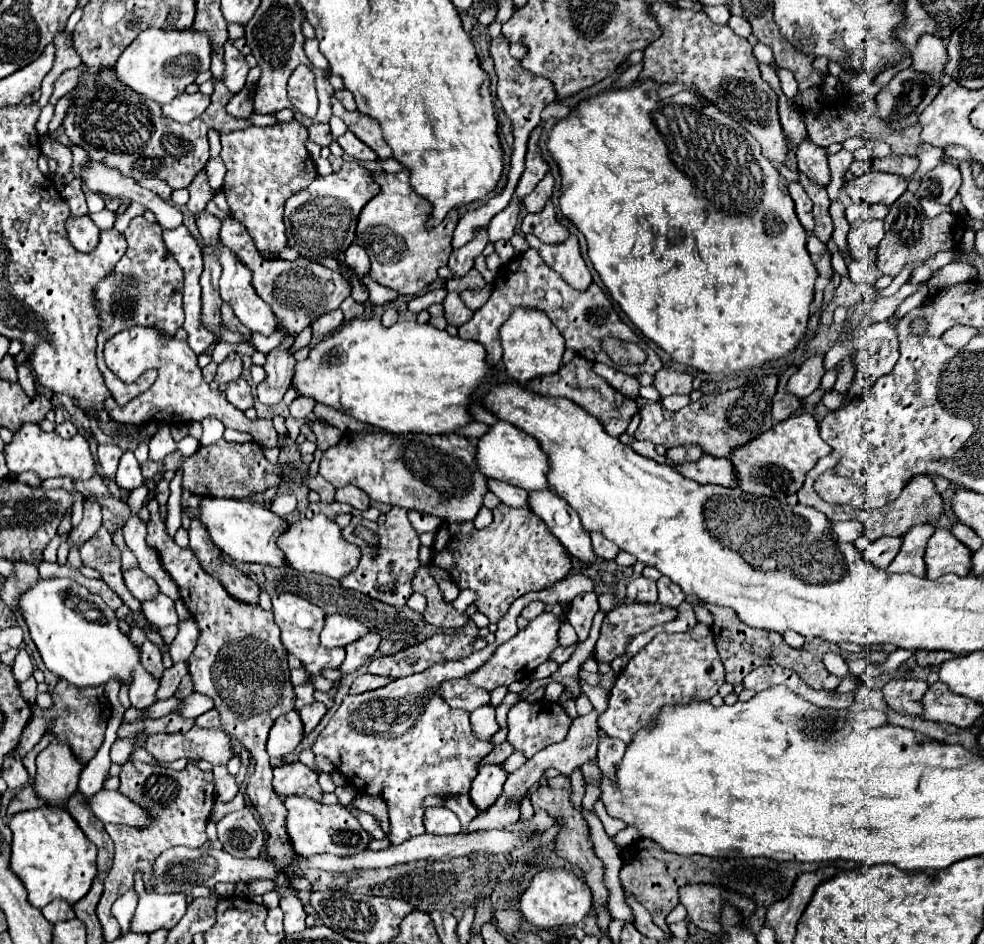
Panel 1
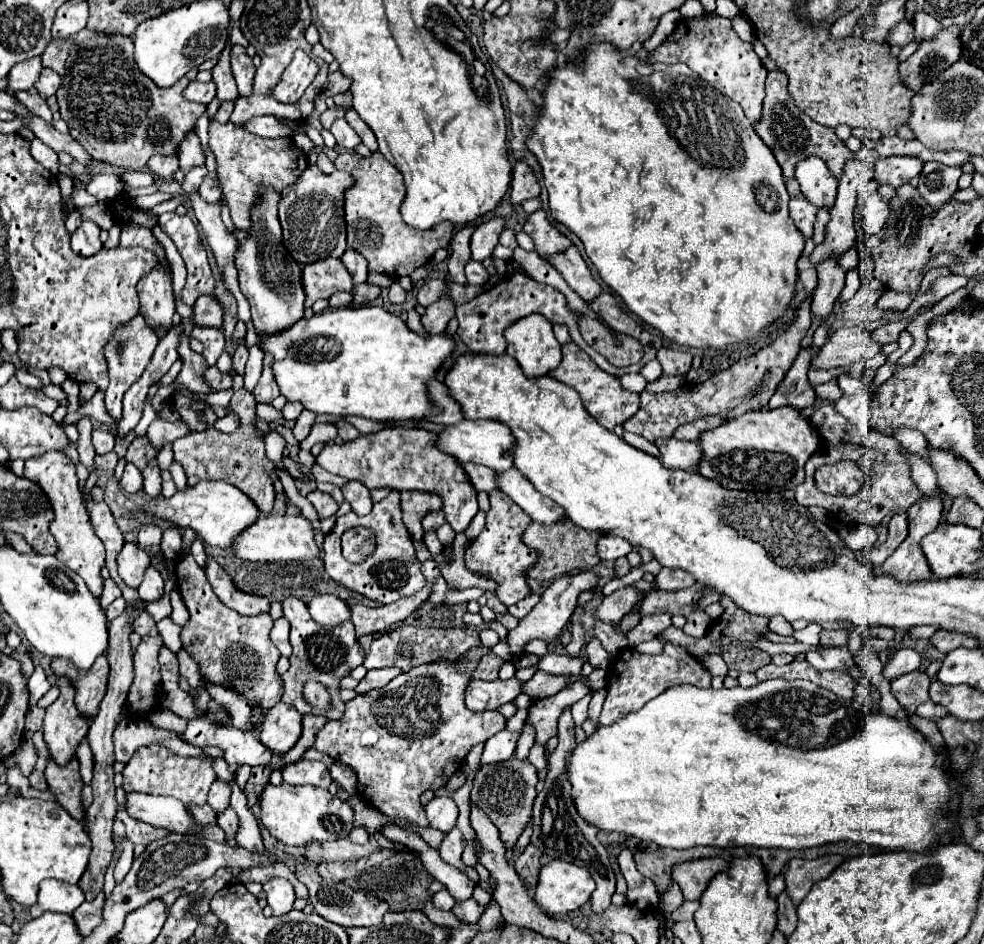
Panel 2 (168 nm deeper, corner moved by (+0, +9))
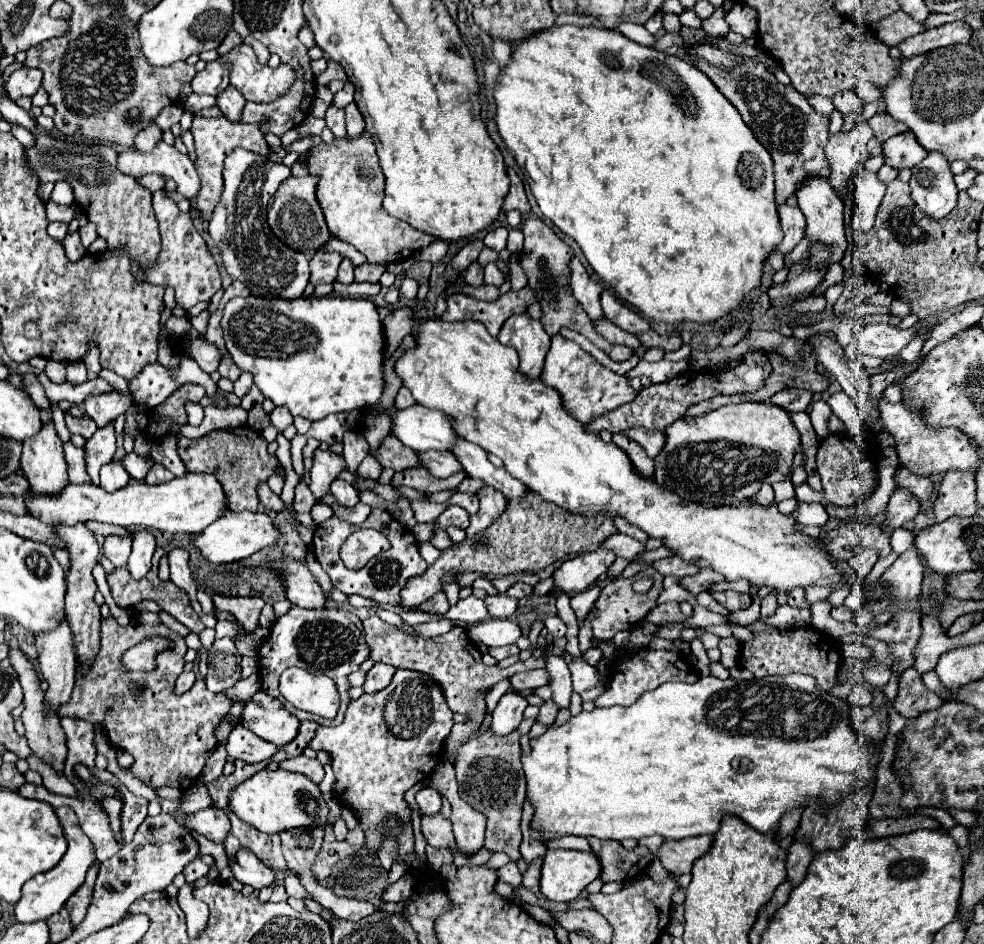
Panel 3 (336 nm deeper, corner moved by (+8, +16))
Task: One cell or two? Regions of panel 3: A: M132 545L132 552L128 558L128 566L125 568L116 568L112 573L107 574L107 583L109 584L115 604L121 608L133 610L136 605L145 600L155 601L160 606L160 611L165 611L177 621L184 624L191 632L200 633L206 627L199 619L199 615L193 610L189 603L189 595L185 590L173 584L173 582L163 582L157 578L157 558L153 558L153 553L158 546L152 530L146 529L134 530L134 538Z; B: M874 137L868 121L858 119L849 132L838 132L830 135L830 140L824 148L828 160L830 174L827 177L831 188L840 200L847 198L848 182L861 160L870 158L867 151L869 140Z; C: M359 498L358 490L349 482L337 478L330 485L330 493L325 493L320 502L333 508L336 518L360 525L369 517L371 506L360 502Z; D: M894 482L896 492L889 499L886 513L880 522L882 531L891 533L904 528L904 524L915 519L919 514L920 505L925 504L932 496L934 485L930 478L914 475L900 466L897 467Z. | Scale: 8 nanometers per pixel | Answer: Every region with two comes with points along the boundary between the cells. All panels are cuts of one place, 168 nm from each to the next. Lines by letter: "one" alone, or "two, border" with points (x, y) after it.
A: two, border (153, 558), (149, 571), (138, 580), (128, 572), (127, 567)
B: one
C: two, border (330, 493), (341, 505), (347, 507), (352, 507), (359, 502)
D: two, border (897, 488), (899, 486), (904, 488), (920, 504)

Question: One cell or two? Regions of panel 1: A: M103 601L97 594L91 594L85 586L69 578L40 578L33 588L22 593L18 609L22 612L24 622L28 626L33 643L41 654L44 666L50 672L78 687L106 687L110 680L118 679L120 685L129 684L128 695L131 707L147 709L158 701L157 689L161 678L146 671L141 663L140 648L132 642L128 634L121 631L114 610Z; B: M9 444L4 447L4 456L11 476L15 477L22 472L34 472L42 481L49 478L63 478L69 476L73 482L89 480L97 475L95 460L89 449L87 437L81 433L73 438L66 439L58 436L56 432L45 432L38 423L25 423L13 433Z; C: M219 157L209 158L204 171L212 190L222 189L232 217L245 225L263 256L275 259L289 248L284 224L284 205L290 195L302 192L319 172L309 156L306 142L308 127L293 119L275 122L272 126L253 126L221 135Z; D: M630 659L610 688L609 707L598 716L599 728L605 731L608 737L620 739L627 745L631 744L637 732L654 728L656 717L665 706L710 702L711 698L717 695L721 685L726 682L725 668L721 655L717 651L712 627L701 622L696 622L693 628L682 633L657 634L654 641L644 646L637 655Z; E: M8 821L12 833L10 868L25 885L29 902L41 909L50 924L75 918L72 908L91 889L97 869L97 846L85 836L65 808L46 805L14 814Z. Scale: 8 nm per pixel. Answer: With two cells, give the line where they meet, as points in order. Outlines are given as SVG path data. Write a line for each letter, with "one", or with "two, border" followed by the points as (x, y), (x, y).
A: one
B: one
C: two, border (220, 156), (225, 169), (221, 184), (222, 188)
D: one
E: two, border (71, 906), (63, 899), (58, 898), (51, 900), (41, 909)

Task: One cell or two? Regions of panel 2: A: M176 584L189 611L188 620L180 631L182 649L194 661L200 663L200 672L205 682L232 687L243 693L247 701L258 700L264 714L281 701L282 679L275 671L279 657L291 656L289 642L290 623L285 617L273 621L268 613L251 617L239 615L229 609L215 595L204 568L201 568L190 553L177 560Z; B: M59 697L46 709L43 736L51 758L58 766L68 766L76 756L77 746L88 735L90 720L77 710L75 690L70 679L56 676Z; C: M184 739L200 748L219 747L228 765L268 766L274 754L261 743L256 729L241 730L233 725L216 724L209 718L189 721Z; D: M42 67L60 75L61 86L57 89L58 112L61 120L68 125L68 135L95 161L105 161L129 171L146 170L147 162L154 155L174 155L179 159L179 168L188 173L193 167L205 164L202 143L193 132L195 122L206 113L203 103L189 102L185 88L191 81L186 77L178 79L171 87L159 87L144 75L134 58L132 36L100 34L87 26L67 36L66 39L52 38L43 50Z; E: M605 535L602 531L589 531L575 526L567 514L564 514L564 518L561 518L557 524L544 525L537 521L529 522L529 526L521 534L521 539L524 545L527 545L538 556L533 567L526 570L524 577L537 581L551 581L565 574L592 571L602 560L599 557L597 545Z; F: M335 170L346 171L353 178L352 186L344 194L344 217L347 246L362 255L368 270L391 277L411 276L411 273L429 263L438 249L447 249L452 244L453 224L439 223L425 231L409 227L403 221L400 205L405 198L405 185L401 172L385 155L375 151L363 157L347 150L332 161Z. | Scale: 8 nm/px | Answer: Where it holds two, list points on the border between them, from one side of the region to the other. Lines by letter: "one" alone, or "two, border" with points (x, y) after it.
A: two, border (274, 622), (270, 629), (269, 637), (277, 647), (280, 656)
B: one
C: one
D: two, border (192, 131), (180, 141), (176, 148), (176, 154)
E: one
F: one

